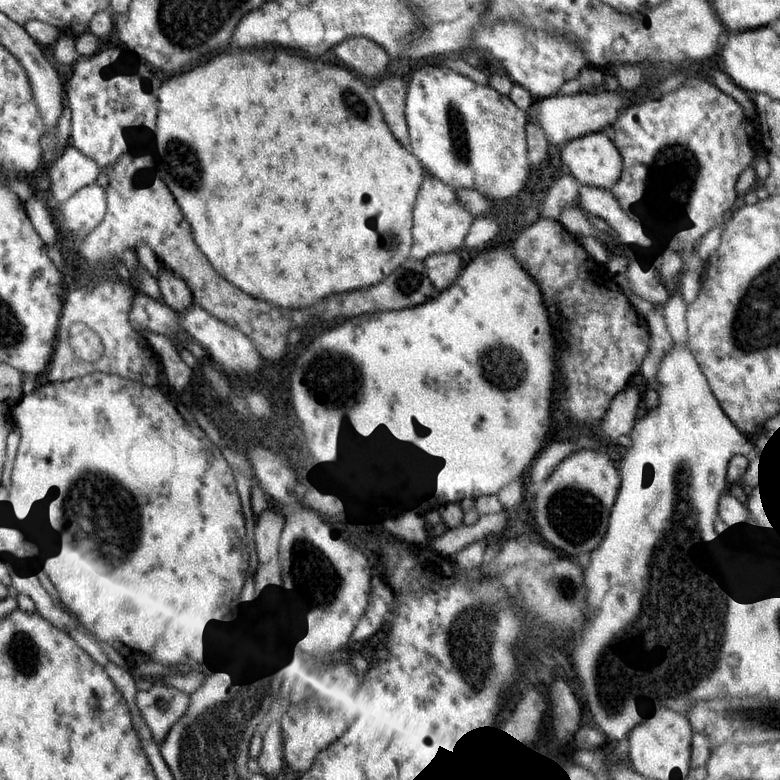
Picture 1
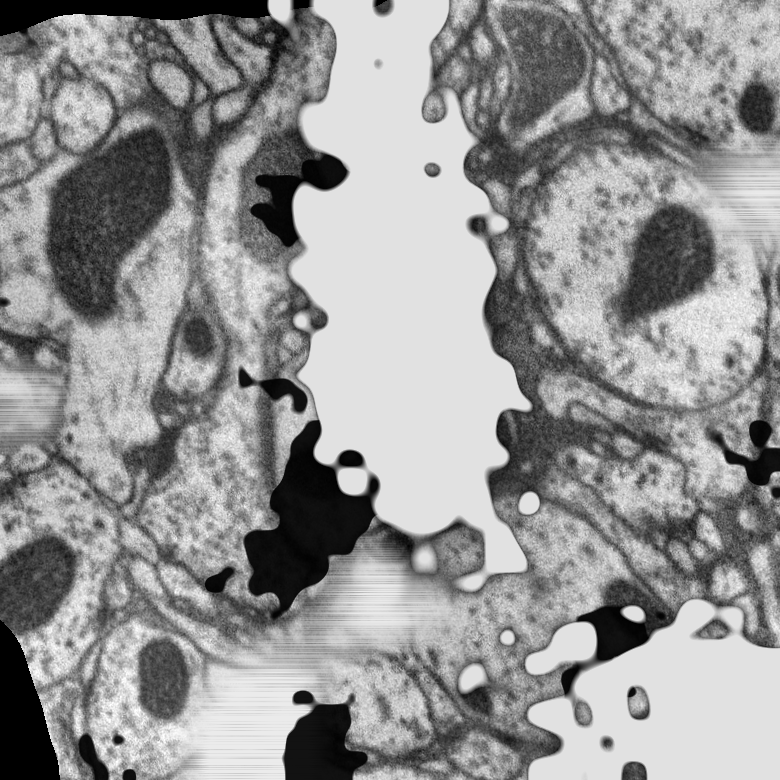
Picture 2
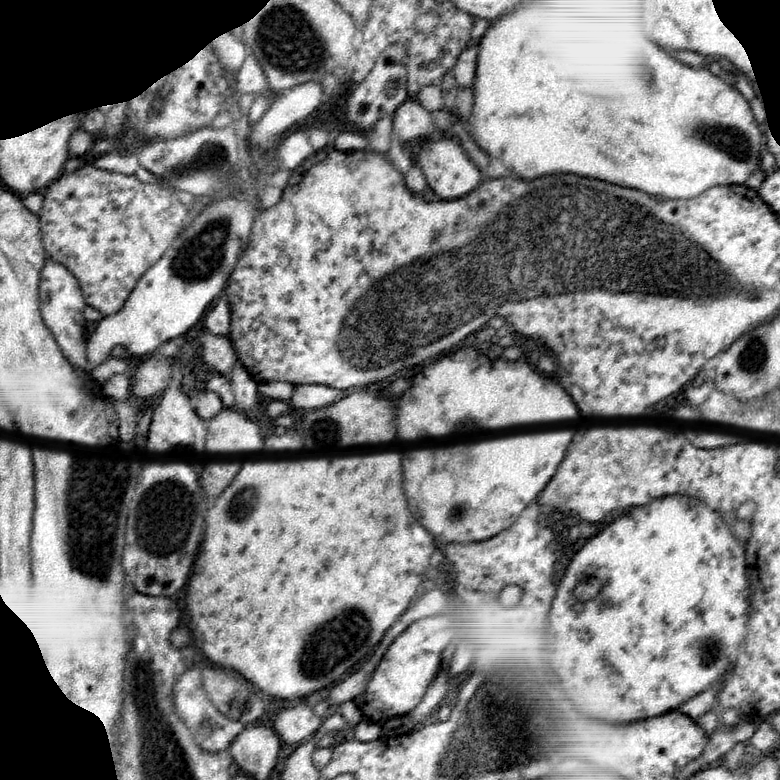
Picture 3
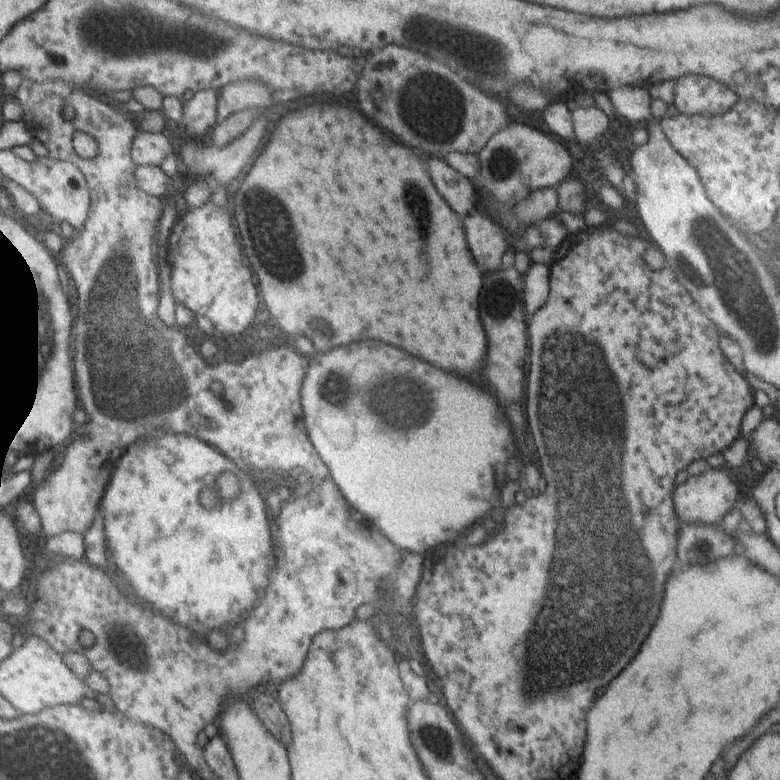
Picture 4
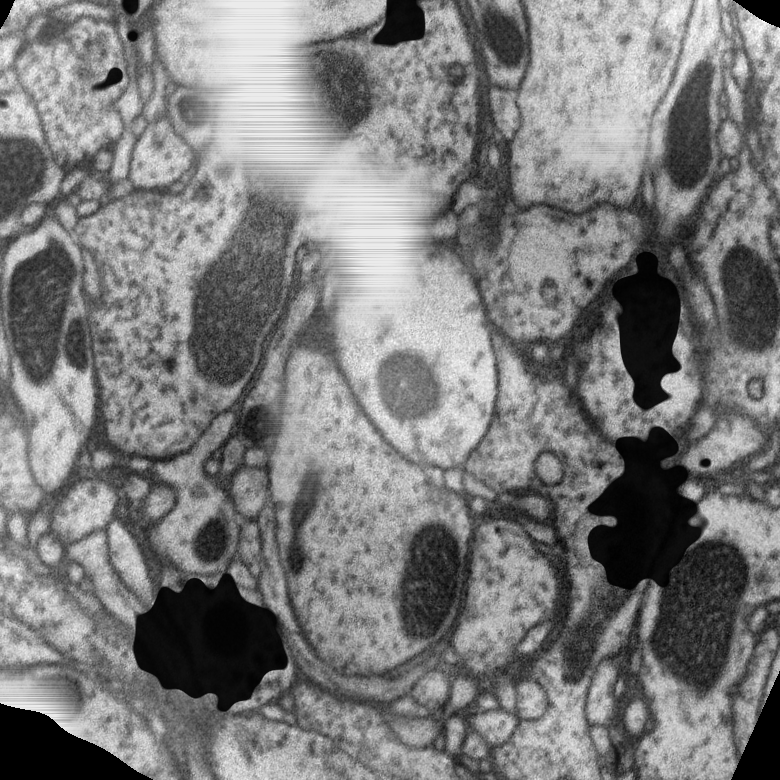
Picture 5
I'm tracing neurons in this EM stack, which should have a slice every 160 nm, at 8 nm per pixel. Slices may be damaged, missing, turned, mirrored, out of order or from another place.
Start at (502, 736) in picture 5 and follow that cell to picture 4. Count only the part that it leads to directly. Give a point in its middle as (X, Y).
(148, 150)

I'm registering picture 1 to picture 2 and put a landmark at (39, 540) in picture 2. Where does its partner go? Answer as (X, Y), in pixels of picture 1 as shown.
(770, 339)

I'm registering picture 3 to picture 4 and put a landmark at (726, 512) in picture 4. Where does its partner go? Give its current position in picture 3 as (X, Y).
(446, 133)

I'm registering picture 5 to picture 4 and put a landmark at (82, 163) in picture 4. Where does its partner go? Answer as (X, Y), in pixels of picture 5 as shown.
(573, 735)

